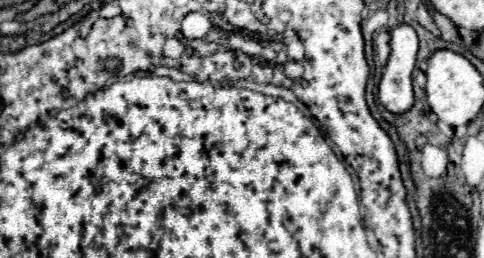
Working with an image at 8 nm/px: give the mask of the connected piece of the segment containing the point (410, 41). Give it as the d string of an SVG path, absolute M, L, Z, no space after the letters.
M398 25L390 33L390 59L378 85L378 99L390 113L406 113L414 105L412 71L418 55L418 35L410 25Z

